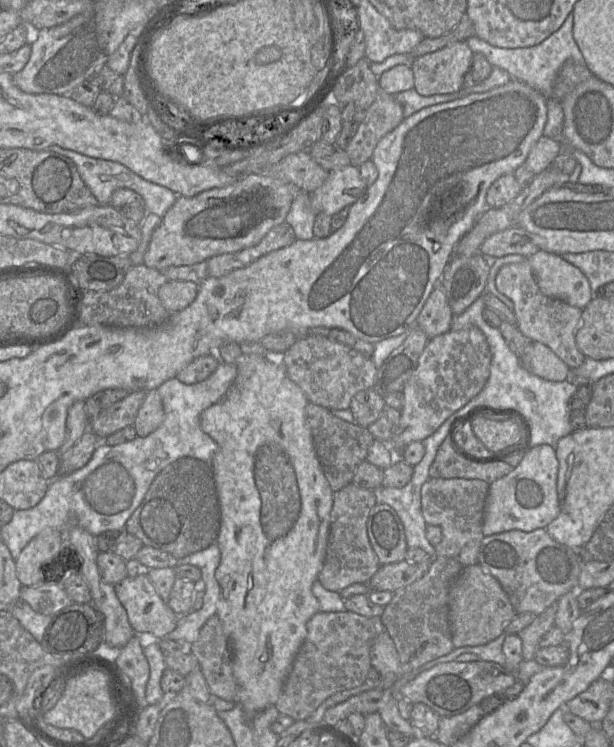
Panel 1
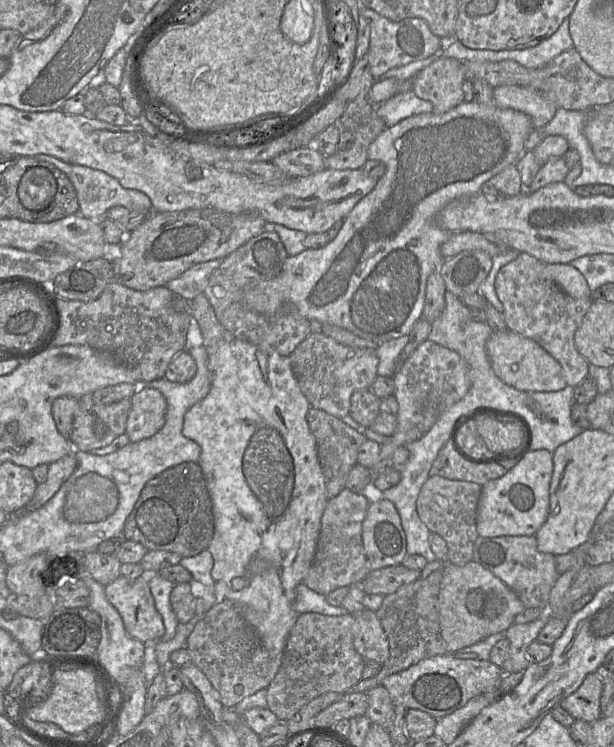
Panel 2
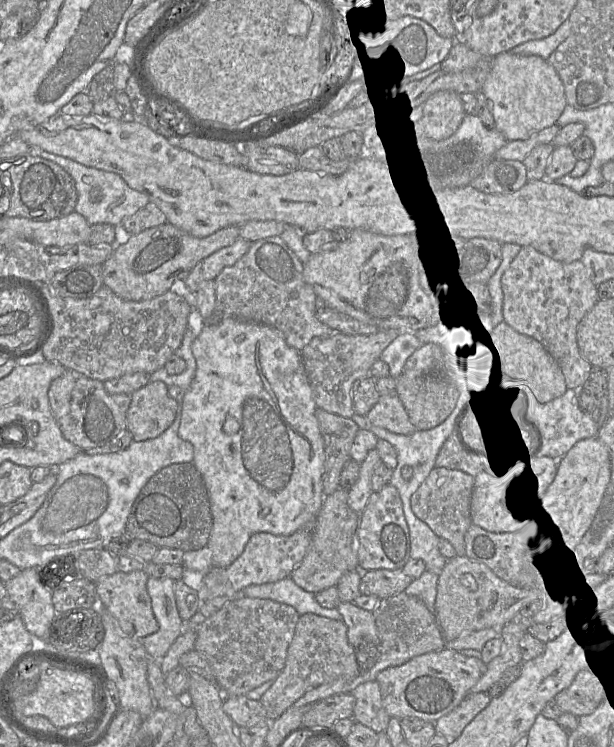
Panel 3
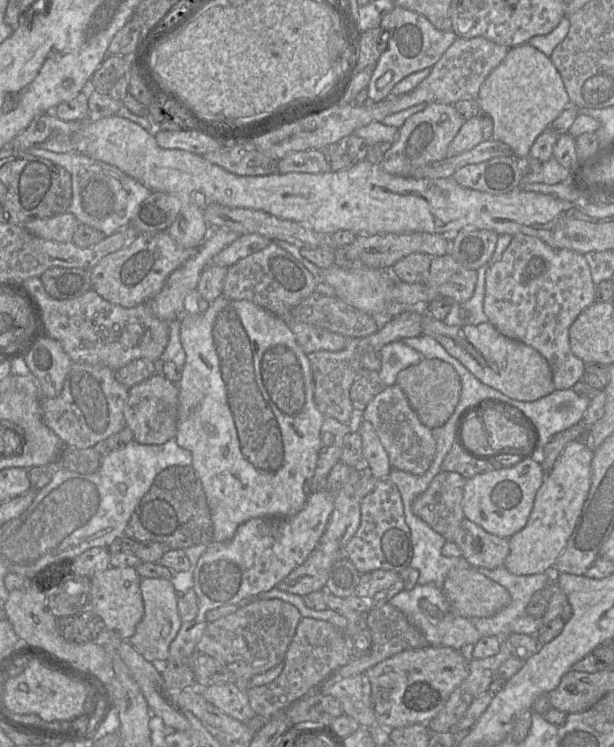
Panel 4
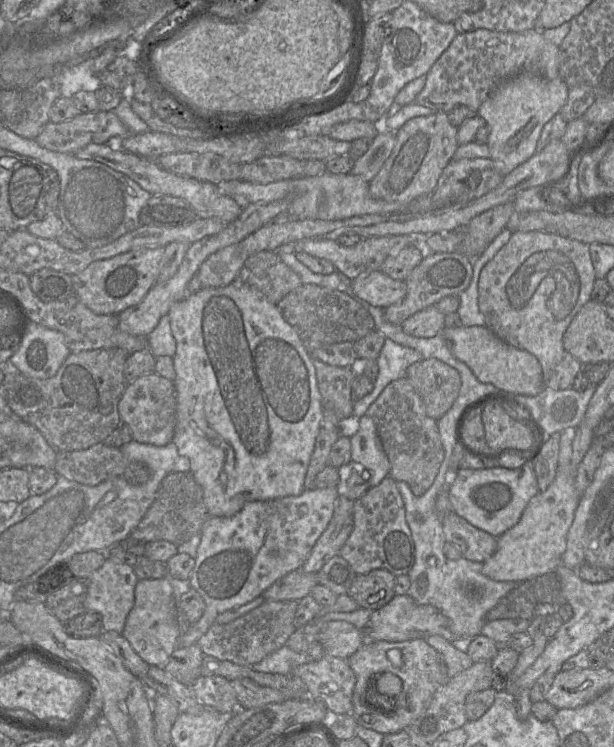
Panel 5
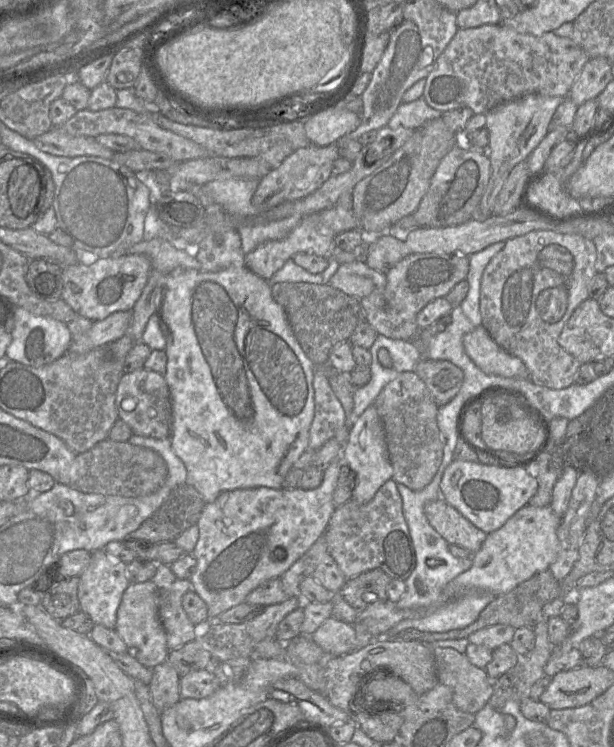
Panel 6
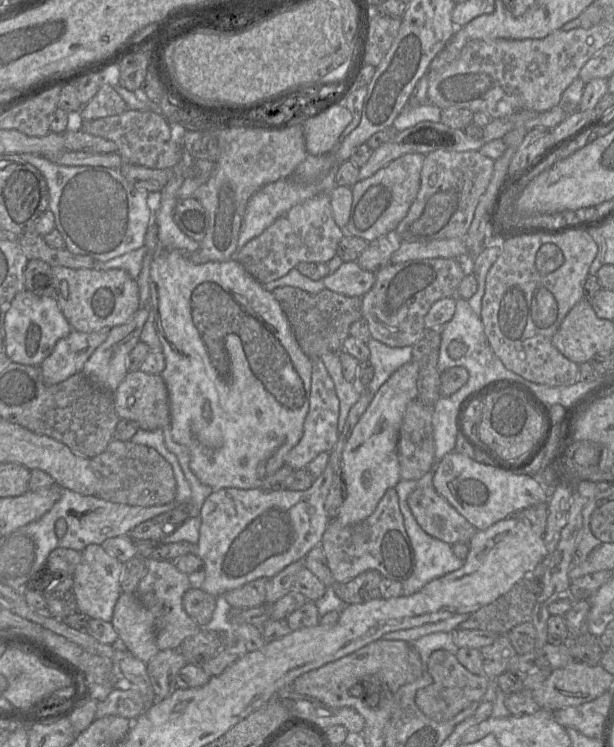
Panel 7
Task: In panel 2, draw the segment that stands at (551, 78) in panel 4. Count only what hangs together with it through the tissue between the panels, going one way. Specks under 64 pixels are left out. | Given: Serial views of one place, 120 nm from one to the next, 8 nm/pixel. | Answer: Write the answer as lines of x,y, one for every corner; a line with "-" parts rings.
516,85
493,87
494,103
502,109
513,109
528,115
534,130
542,130
552,120
558,107
539,92

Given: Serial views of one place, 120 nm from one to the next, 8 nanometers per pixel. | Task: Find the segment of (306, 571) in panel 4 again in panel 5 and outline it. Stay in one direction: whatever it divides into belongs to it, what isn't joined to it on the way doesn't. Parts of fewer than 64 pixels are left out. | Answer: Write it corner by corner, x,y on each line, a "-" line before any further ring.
294,570
275,581
263,593
265,600
300,601
318,584
317,574

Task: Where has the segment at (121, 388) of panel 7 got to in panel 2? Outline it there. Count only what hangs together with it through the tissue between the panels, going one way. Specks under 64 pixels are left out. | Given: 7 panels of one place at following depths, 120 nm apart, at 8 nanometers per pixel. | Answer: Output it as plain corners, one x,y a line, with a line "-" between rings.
142,384
131,401
132,407
126,424
130,442
150,438
164,427
167,401
159,390

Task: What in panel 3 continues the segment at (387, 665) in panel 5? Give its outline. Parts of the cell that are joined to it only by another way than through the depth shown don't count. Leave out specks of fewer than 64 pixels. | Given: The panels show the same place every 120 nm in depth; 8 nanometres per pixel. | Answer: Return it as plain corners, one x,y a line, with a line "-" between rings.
449,648
411,658
404,664
378,673
382,704
390,717
417,717
435,723
451,712
470,693
486,671
486,664

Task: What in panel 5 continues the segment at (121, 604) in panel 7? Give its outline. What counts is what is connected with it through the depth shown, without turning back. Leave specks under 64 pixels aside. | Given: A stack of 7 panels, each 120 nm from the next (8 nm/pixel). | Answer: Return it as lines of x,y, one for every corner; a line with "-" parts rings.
168,576
157,579
138,579
134,596
134,606
127,616
122,635
147,664
166,666
169,657
178,646
180,637
175,588
171,579

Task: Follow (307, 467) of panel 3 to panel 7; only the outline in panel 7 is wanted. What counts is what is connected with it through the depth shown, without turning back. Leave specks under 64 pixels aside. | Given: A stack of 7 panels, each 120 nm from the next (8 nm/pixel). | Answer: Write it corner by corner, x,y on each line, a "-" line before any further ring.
160,245
158,255
154,257
150,268
149,311
154,315
156,331
165,357
165,368
161,375
169,394
171,435
175,442
187,448
190,469
201,483
213,490
260,488
267,477
284,465
285,456
301,439
311,392
312,360
300,348
279,302
238,260
195,264
182,251
165,249

